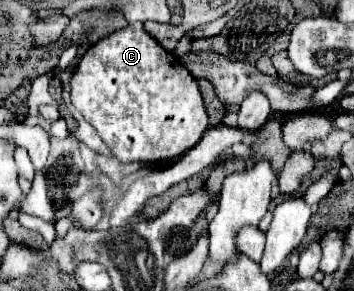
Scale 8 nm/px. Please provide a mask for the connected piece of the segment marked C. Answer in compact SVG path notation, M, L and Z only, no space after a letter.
M132 24L114 34L102 38L86 50L78 62L72 78L72 104L90 122L110 152L122 162L164 162L180 158L190 146L196 146L198 138L208 128L208 116L198 90L196 78L182 66L182 62L164 50L142 24Z

